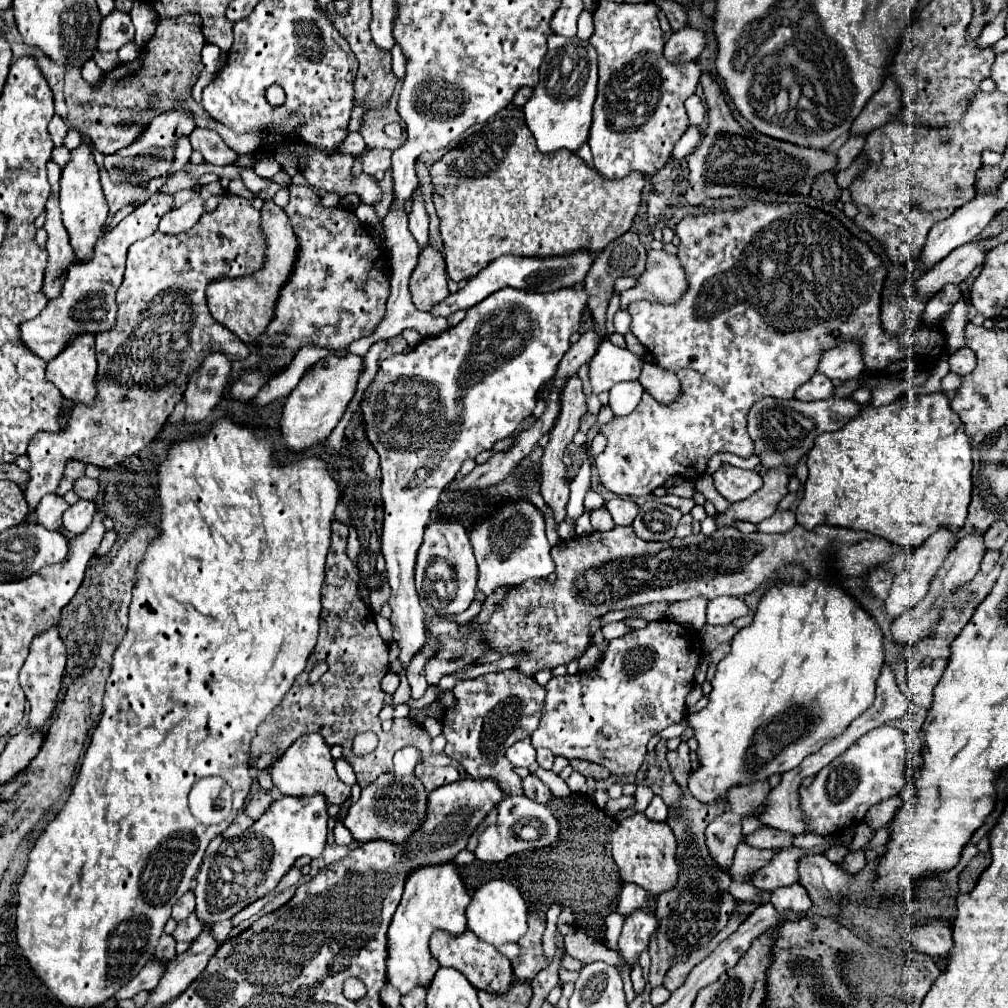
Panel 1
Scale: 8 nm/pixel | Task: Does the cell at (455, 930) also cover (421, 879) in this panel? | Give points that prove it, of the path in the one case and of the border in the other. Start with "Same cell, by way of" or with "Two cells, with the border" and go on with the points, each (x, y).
Same cell, by way of (442, 907)

